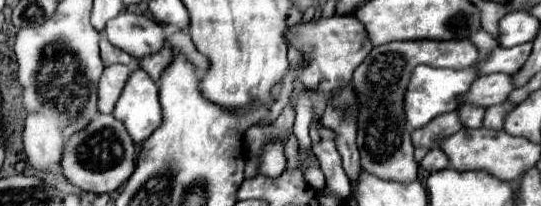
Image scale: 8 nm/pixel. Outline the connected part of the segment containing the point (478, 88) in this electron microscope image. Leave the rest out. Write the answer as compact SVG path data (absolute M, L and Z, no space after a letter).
M491 74L491 76L479 76L469 92L465 92L459 100L461 104L477 104L481 108L489 108L489 106L497 106L503 104L505 98L509 96L509 92L513 90L513 84L509 82L511 76L507 74Z

